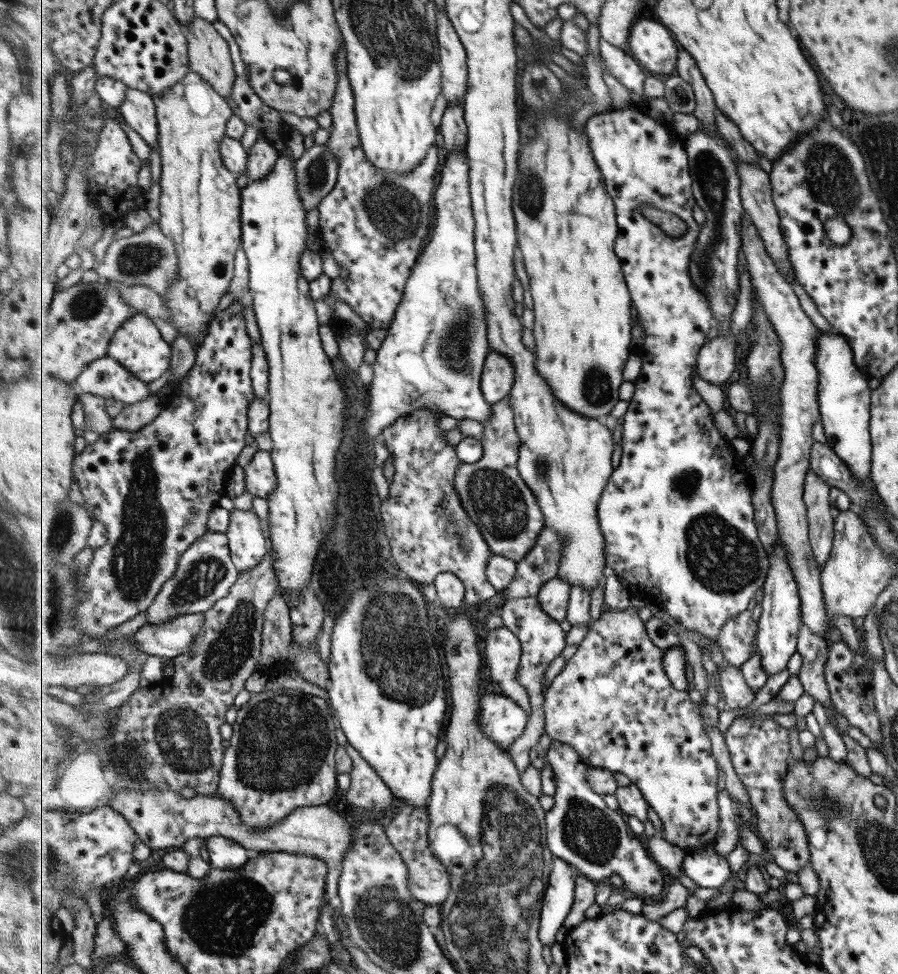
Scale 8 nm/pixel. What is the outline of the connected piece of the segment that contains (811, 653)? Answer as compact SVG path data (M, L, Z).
M801 624L798 636L798 653L801 655L801 665L798 677L804 692L810 694L825 708L829 721L833 706L824 679L824 664L827 660L828 645L819 635L811 632L805 624Z

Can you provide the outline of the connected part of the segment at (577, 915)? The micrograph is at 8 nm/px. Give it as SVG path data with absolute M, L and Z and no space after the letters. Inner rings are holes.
M570 866L576 876L576 897L573 909L567 917L564 926L567 930L571 930L576 926L579 926L583 921L586 920L585 912L596 904L597 884L590 878L587 878L576 866Z

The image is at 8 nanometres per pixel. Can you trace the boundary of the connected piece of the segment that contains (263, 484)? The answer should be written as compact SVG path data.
M259 450L244 469L246 470L246 490L253 497L258 496L268 502L277 482L271 451Z

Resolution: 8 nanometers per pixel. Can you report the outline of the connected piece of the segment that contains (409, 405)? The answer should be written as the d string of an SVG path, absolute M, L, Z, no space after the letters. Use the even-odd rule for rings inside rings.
M466 148L447 152L440 182L434 194L436 215L431 240L414 266L392 328L376 352L370 409L363 422L363 432L369 439L377 440L377 436L395 425L399 418L420 408L438 410L453 419L477 420L481 424L493 420L492 405L486 401L482 389L483 368L493 351L487 338L487 308L479 288L476 220L470 187L470 156Z

